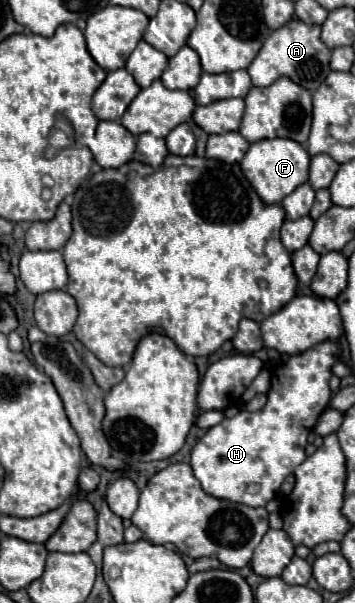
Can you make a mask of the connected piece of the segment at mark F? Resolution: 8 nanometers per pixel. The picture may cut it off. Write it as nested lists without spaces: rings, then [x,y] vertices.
[[[289,138],[259,140],[259,142],[249,146],[245,158],[241,160],[241,170],[263,202],[281,204],[287,194],[291,194],[297,186],[307,182],[309,154],[299,142],[289,140]]]

